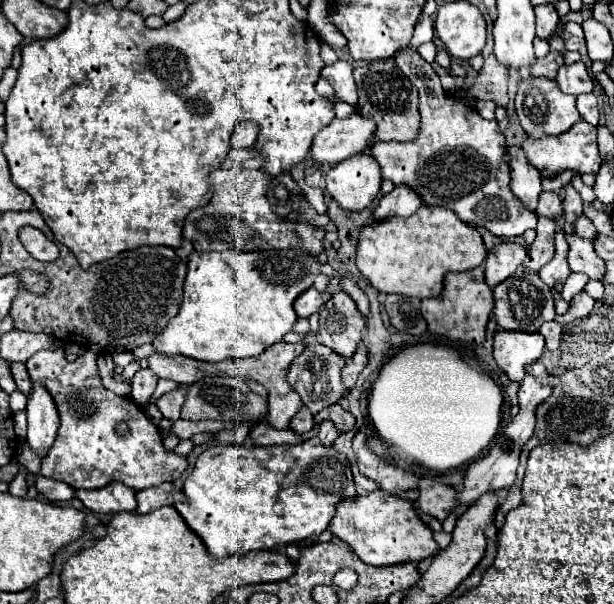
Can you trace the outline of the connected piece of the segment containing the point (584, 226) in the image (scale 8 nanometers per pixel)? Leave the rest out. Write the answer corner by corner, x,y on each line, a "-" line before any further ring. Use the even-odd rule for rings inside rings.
580,216
574,228
576,228
576,234
578,234
578,236
588,238
588,240
594,240
596,234
598,234
598,232
596,232
596,226
594,226
586,216

